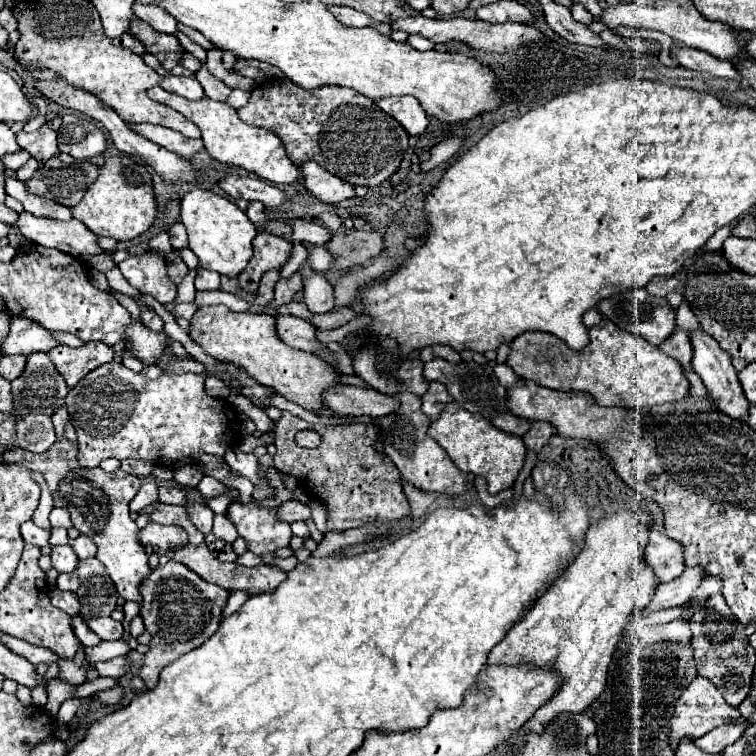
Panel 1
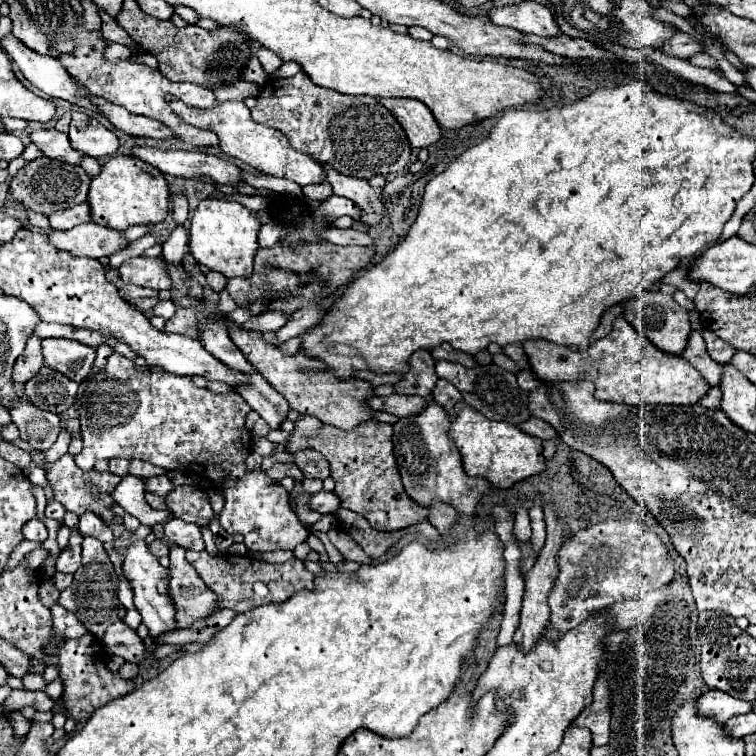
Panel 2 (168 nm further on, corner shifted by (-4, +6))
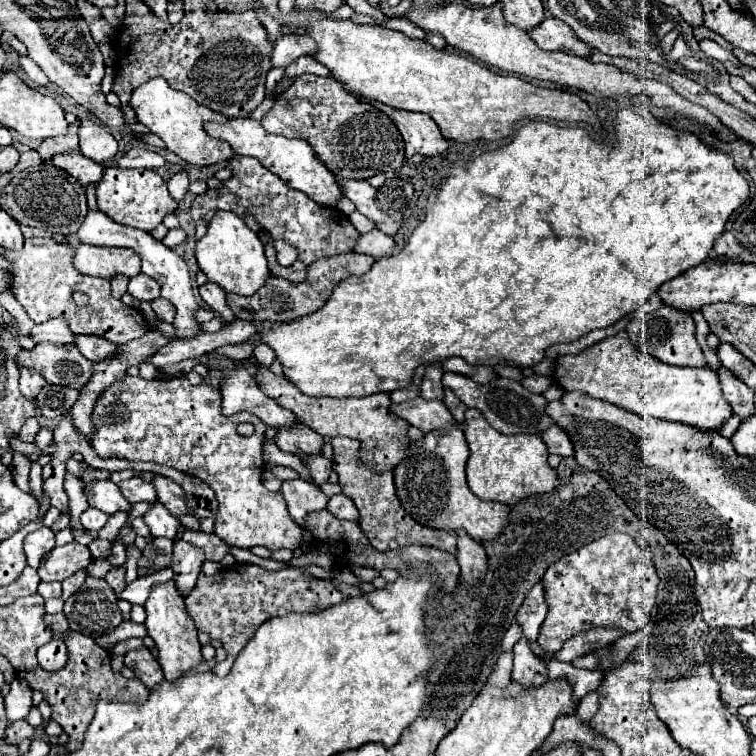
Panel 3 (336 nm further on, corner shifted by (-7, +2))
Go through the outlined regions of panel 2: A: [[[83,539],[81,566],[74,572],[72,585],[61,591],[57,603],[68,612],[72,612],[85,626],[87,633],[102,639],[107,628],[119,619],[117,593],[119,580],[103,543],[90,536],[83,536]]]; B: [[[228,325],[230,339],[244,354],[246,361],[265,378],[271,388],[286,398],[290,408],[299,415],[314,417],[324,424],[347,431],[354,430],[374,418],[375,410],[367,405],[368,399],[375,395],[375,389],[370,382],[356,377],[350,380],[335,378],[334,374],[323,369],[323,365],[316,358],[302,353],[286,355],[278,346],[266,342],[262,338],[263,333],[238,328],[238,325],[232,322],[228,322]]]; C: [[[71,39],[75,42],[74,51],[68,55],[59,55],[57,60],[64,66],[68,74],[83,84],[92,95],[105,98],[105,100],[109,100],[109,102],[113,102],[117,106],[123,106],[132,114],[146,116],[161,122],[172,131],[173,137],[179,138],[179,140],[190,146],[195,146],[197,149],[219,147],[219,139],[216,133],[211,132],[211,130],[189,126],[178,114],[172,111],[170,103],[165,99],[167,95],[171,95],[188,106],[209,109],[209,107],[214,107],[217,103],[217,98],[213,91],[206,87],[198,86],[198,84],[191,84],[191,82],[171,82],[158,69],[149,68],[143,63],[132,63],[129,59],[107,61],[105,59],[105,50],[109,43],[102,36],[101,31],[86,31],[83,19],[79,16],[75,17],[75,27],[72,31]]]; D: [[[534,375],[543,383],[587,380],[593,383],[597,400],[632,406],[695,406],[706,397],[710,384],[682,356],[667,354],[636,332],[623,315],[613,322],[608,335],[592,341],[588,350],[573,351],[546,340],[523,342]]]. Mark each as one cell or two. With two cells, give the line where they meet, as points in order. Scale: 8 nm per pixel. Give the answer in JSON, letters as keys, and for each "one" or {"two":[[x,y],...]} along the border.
{"A":"one","B":"one","C":"one","D":"one"}

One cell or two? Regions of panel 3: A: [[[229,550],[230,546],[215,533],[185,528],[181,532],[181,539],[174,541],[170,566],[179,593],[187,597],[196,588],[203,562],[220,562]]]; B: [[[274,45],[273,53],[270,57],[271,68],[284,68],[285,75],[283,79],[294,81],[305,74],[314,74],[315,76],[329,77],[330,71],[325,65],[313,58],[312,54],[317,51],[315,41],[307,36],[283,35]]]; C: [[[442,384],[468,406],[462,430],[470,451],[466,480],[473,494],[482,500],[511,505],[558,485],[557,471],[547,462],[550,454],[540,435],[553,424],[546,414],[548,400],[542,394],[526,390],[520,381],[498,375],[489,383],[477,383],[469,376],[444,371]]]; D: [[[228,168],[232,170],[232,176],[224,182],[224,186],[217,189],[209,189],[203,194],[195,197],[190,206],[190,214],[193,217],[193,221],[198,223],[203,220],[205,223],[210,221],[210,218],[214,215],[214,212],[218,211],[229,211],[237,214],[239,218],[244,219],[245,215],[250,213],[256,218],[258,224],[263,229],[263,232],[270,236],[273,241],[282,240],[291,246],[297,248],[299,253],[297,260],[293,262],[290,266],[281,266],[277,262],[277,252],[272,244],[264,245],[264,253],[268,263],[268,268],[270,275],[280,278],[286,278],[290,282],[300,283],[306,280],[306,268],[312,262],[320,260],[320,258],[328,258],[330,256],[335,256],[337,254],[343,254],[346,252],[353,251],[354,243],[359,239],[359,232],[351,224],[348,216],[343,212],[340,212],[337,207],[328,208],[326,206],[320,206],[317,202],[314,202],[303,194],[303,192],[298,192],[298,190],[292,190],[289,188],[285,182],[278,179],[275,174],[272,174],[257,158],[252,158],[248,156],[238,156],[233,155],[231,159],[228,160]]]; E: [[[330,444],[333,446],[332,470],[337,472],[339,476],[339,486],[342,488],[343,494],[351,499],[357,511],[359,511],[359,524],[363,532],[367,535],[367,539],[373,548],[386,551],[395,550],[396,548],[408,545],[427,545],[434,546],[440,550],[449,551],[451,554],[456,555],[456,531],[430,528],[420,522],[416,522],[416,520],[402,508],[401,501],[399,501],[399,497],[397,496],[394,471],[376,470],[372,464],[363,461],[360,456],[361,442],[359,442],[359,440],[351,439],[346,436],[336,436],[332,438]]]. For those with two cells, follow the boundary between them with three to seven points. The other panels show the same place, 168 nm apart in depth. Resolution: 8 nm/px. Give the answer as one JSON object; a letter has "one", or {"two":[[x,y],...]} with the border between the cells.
{"A":{"two":[[181,539],[196,546],[206,559]]},"B":{"two":[[311,55],[300,55],[284,68]]},"C":{"two":[[467,407],[478,409],[490,425],[503,433],[536,433],[539,435]]},"D":"one","E":"one"}

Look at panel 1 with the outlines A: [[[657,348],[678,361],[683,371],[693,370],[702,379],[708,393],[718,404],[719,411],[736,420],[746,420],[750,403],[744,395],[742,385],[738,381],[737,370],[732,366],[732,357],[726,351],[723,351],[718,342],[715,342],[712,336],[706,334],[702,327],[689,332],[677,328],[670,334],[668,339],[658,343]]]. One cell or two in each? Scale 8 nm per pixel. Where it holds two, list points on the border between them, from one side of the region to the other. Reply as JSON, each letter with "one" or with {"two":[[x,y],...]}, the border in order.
{"A":{"two":[[687,332],[692,349],[690,360],[692,369]]}}

